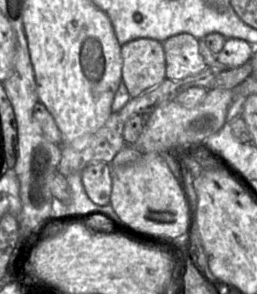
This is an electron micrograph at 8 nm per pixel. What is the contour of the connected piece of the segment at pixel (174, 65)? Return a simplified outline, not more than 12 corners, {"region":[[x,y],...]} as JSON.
{"region":[[174,35],[162,44],[167,79],[206,69],[199,40]]}

